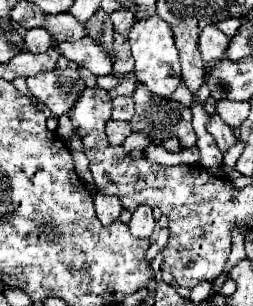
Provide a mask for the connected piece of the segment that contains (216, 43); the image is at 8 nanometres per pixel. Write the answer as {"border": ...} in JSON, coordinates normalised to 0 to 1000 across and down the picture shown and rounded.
{"border":[[[854,85],[806,92],[783,124],[783,163],[798,176],[798,196],[806,203],[870,196],[901,157],[901,137],[909,137],[909,124],[885,118]]]}

